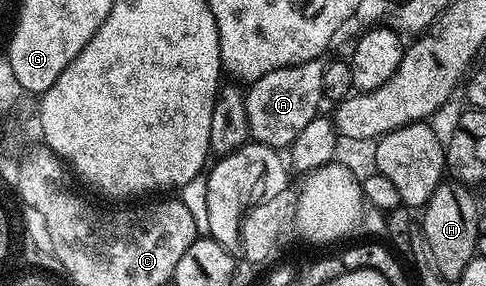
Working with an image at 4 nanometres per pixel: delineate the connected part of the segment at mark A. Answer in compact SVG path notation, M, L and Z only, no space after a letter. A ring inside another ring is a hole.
M316 59L300 62L296 66L284 66L280 70L264 74L245 89L248 126L251 137L257 143L287 140L291 145L304 126L319 115L318 107L324 104L320 86L322 65L323 61Z

